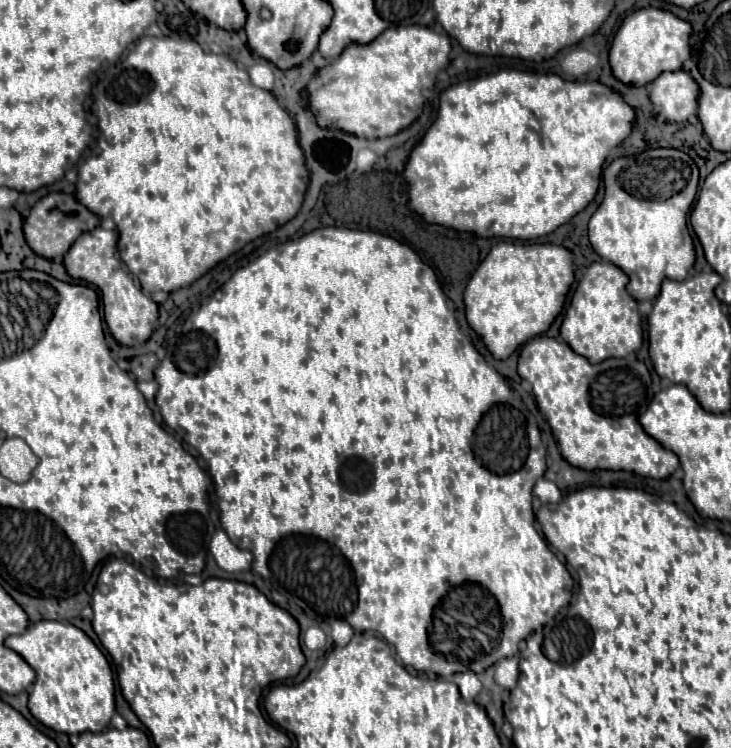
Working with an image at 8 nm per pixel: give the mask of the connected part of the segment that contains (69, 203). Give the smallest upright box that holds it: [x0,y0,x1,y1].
[24,192,100,262]

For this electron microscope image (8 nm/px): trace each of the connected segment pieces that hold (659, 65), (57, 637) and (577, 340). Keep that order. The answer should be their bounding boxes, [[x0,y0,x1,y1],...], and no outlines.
[[608,8,690,86],[6,620,114,732],[560,262,642,364]]

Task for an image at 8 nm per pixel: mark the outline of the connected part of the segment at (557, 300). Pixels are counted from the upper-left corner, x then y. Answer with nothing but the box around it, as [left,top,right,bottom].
[464,242,572,360]

